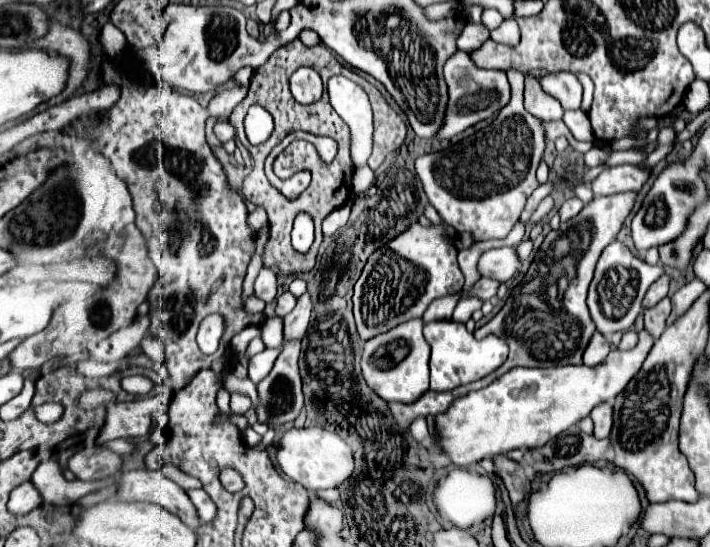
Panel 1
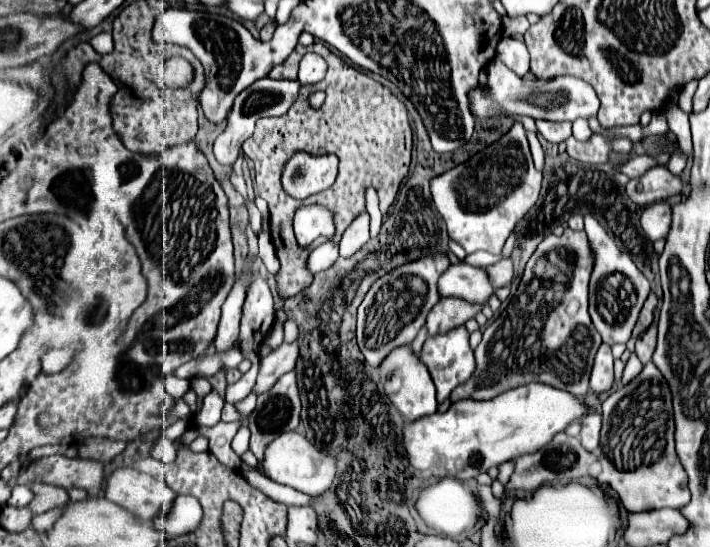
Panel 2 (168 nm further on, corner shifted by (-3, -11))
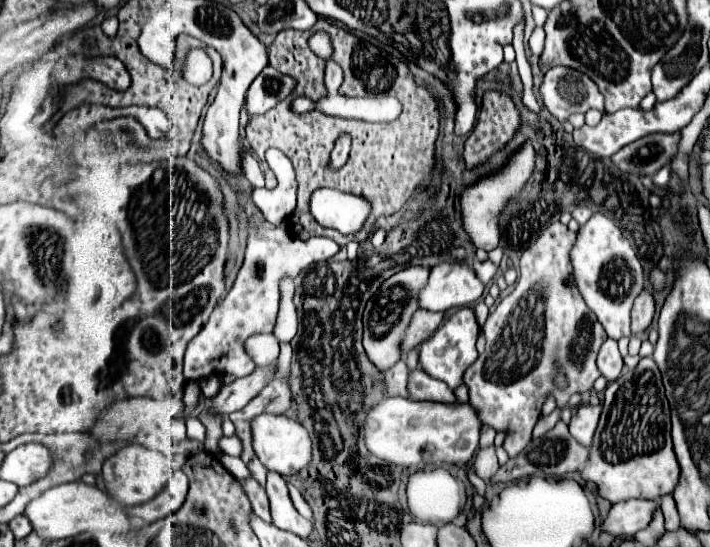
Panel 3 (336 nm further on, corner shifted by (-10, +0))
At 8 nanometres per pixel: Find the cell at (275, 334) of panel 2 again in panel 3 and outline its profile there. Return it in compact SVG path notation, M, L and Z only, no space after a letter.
M254 334L246 340L246 352L256 366L270 366L278 358L278 340L274 334Z

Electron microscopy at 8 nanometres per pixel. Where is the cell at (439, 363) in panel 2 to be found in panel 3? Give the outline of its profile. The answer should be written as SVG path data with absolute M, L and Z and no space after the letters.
M458 308L454 310L444 324L428 338L420 344L420 368L436 378L446 382L450 388L458 388L462 384L462 374L466 372L466 368L478 358L476 352L476 338L480 334L480 326L476 322L476 314L472 308Z

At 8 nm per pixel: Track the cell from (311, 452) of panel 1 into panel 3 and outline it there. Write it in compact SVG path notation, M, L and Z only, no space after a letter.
M262 414L254 418L254 424L250 424L250 428L254 454L264 464L266 470L274 470L282 476L292 476L310 464L310 436L306 428L296 420L290 420L284 414L282 416Z

